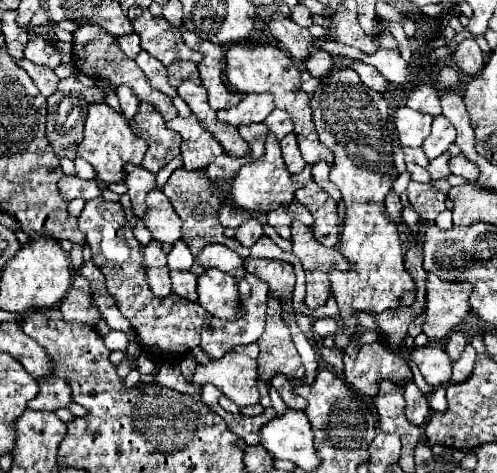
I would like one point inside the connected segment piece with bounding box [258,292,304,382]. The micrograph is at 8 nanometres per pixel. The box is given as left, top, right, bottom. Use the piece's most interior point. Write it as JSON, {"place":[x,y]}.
{"place":[278,355]}

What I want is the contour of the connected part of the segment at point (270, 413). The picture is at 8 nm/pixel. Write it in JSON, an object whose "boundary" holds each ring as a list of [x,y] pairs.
{"boundary":[[[218,404],[212,408],[218,416],[224,418],[224,422],[228,424],[228,428],[232,432],[236,432],[246,444],[256,446],[260,444],[260,436],[258,436],[258,428],[262,428],[266,422],[270,422],[270,418],[276,416],[274,408],[266,408],[264,414],[260,416],[240,416],[240,414],[230,414],[226,410],[222,410]]]}

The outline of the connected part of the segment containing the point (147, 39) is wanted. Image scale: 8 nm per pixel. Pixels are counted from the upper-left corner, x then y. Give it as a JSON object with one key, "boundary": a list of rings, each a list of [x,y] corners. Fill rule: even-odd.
{"boundary":[[[130,8],[128,18],[134,26],[134,32],[142,38],[142,50],[156,56],[164,66],[170,66],[176,60],[200,64],[202,54],[190,50],[182,40],[182,30],[166,22],[164,16],[152,16],[150,10]]]}

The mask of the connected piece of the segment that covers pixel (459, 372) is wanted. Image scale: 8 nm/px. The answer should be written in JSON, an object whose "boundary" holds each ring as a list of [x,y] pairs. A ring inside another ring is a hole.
{"boundary":[[[468,344],[466,350],[462,352],[460,360],[452,364],[452,370],[454,370],[452,382],[462,382],[462,380],[466,380],[466,378],[472,374],[472,370],[474,370],[474,360],[476,360],[476,352],[474,352],[474,348]]]}

